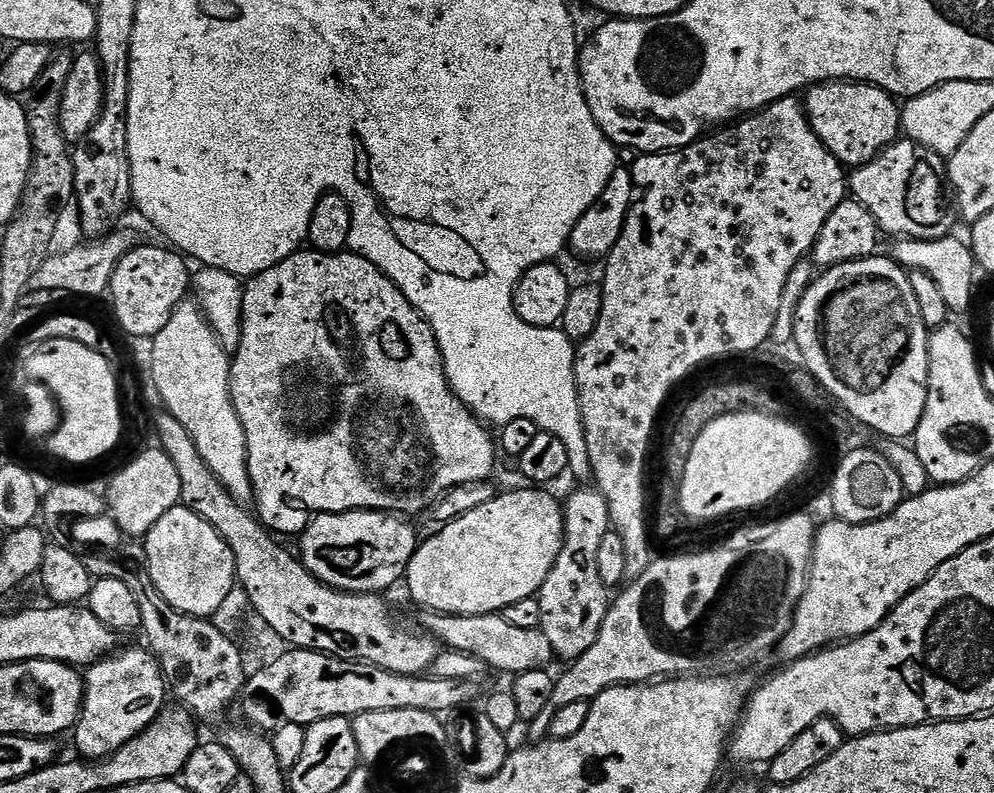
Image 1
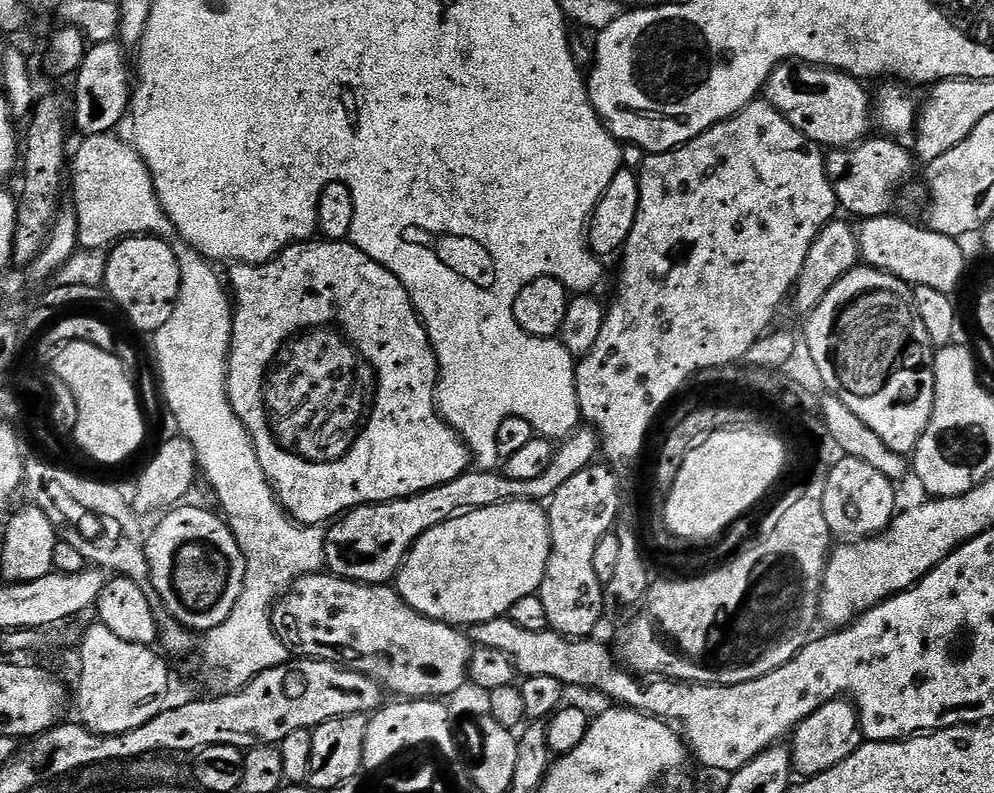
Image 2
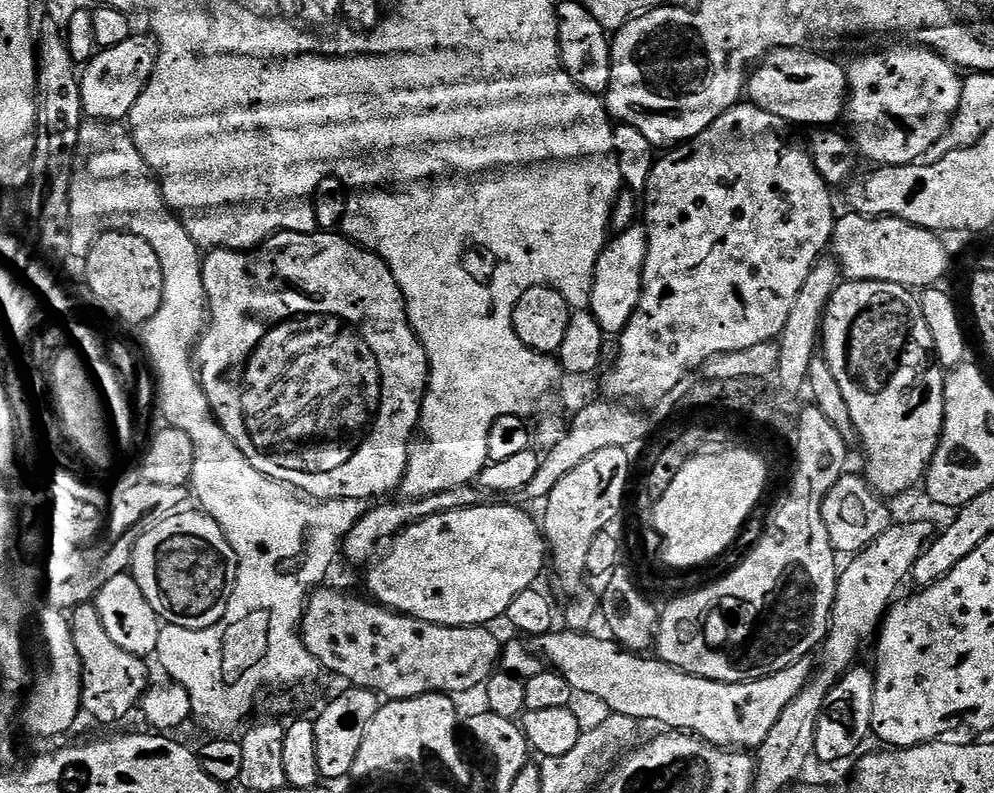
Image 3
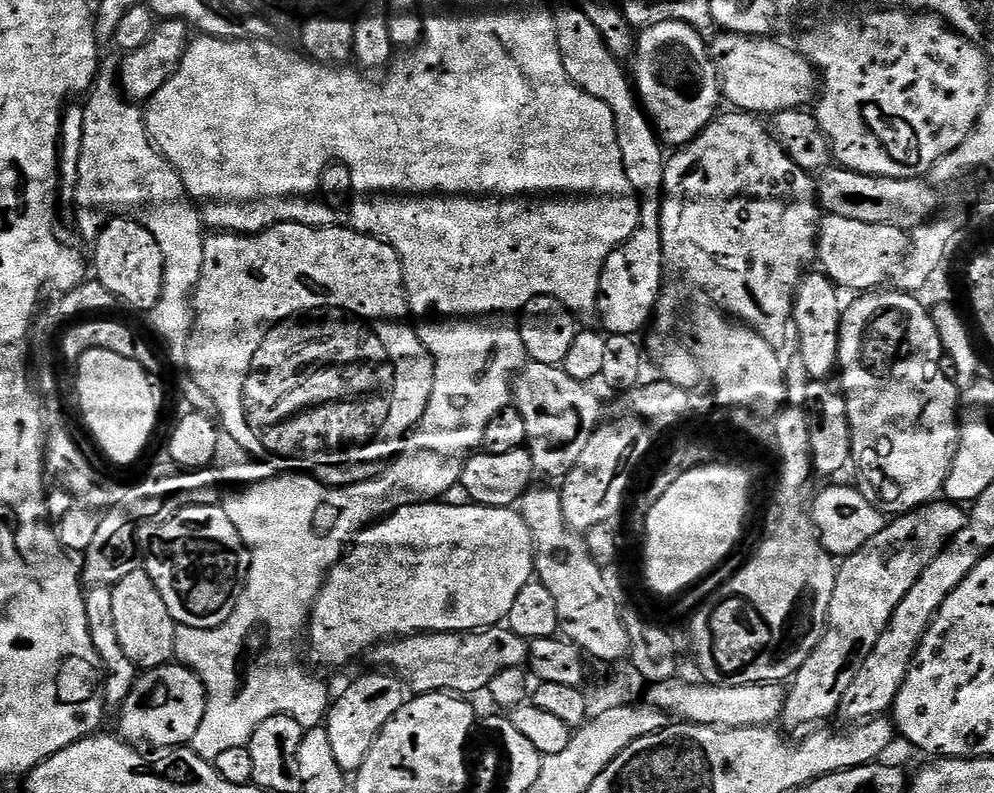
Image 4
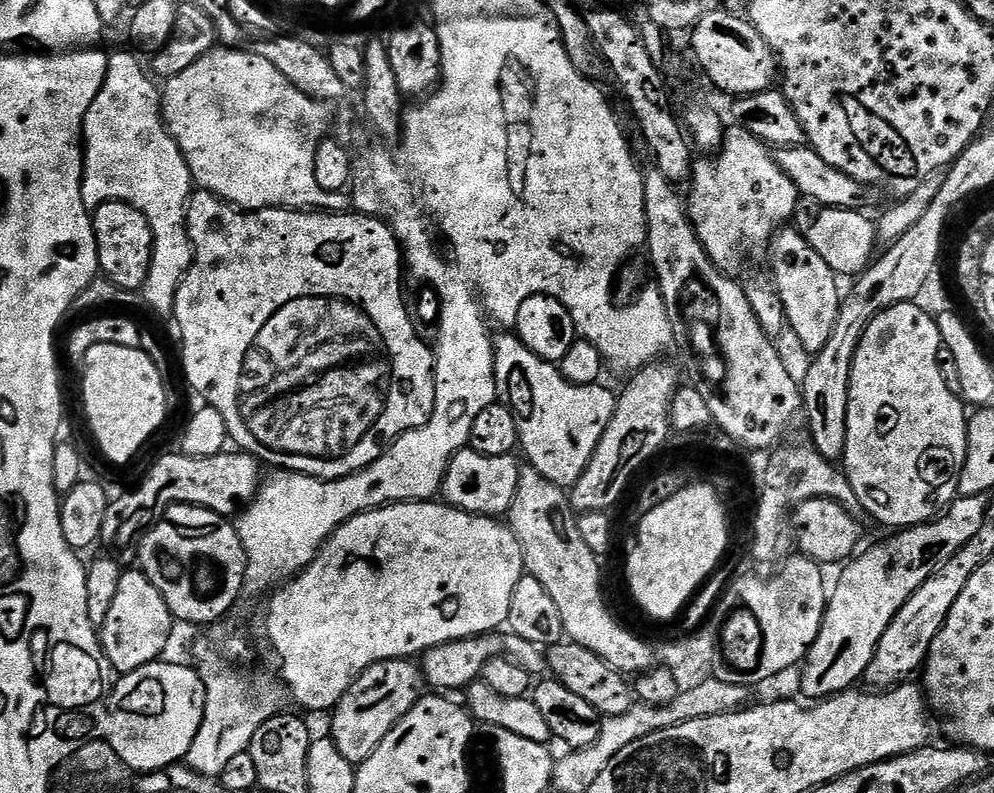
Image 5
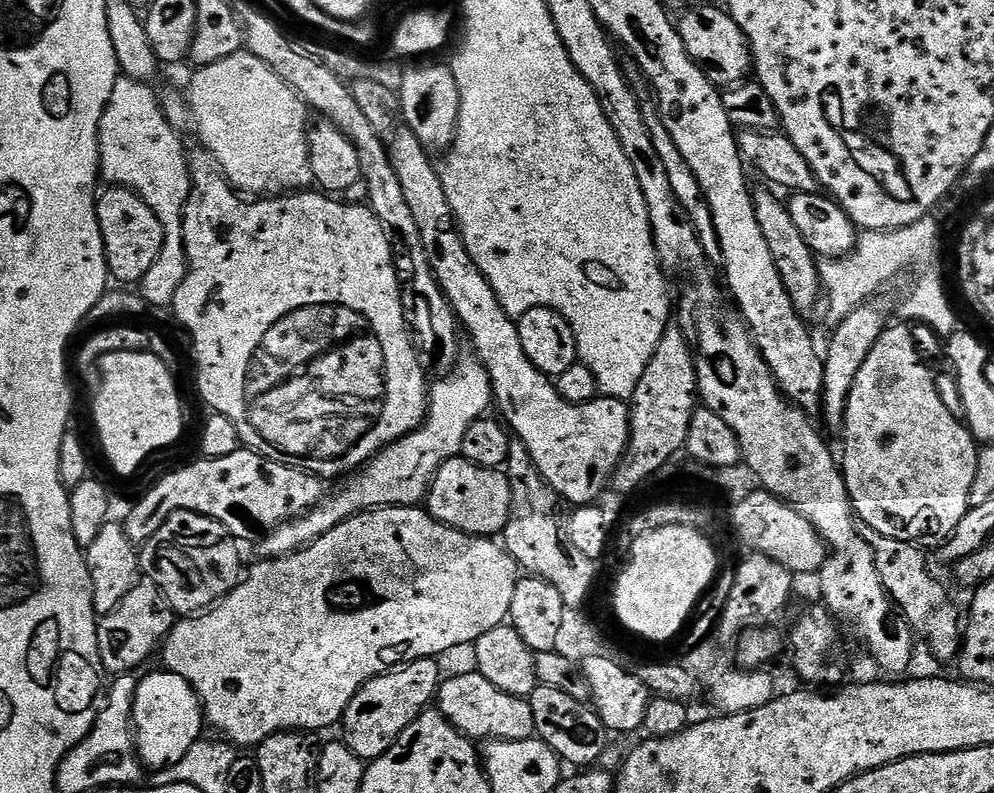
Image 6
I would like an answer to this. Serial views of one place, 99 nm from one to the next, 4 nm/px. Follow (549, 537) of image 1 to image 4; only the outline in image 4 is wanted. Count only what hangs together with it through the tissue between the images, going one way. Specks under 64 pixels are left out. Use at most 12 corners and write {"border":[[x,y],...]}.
{"border":[[408,504],[312,603],[312,660],[507,621],[515,507]]}

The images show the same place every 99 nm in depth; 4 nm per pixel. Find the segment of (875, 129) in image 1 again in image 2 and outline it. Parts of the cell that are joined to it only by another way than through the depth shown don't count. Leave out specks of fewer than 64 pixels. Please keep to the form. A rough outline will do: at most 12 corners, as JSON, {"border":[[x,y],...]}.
{"border":[[780,64],[763,95],[813,144],[855,146],[874,124],[861,81]]}

